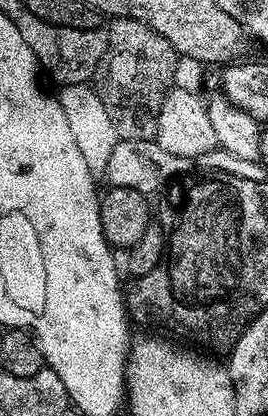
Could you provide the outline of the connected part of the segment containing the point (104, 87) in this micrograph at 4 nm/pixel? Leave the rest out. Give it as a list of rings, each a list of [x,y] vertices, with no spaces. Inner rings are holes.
[[[116,18],[107,30],[107,54],[97,71],[97,91],[118,137],[150,142],[157,132],[161,104],[172,89],[180,55],[153,28],[132,18]]]

